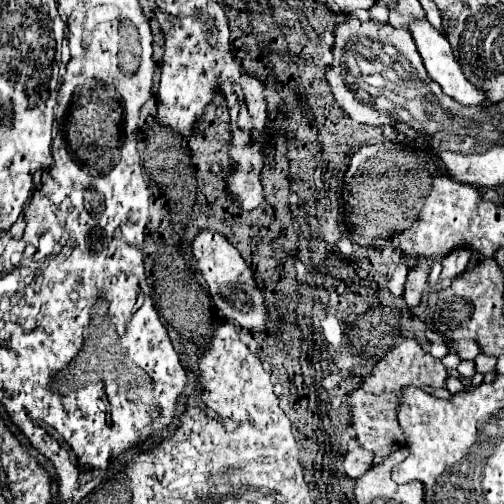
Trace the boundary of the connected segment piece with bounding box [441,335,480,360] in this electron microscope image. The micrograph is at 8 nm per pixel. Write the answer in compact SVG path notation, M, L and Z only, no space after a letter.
M441 335L449 351L456 352L462 360L474 360L480 354L480 348L476 348L476 342L470 340L453 340L450 341Z

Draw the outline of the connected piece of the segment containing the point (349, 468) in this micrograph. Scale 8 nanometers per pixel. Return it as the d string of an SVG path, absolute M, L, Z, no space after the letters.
M351 439L348 442L348 450L344 454L344 462L342 462L342 470L344 476L356 480L360 478L368 468L372 468L372 452L364 452L364 448L356 445Z

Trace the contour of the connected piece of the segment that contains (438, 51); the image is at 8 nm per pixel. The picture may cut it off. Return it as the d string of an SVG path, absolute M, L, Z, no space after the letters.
M410 20L408 28L410 28L412 38L414 38L414 42L416 42L416 48L418 48L420 56L422 56L422 62L424 62L424 66L426 66L426 70L428 70L428 76L442 86L444 94L450 96L450 98L454 98L456 102L460 102L460 104L464 104L464 106L484 106L484 104L486 104L484 92L476 90L474 84L470 84L470 82L464 78L460 64L458 64L458 62L454 60L454 56L452 56L452 48L450 48L448 40L446 40L430 22L426 22L426 20Z

